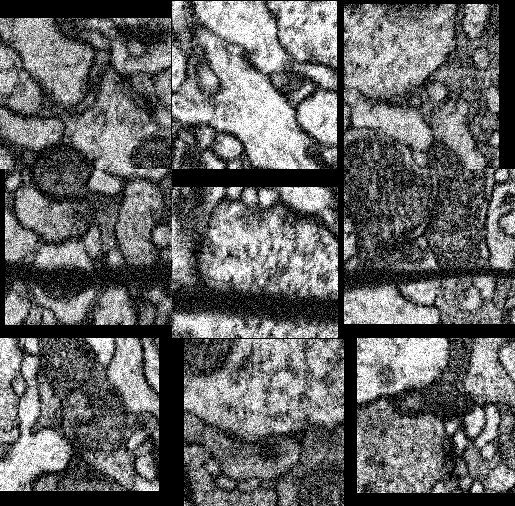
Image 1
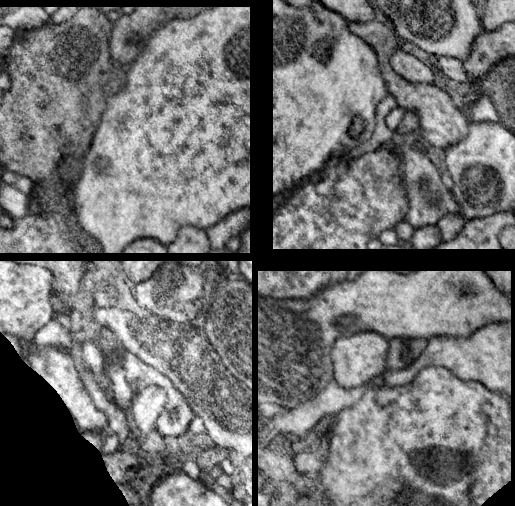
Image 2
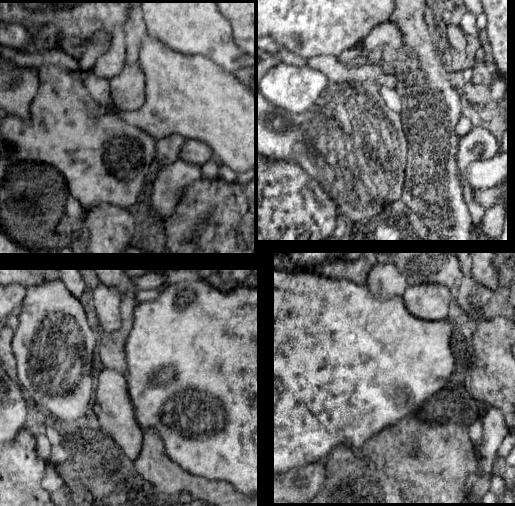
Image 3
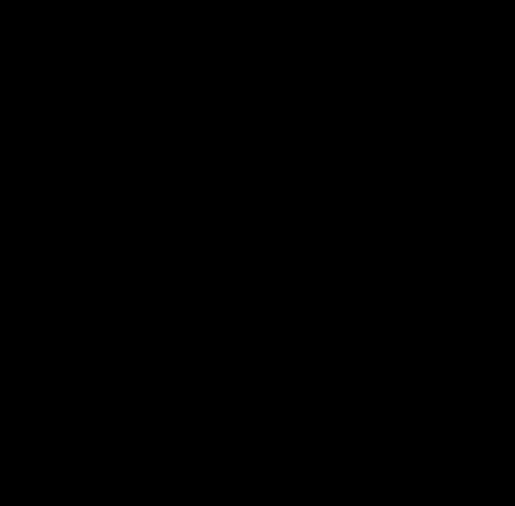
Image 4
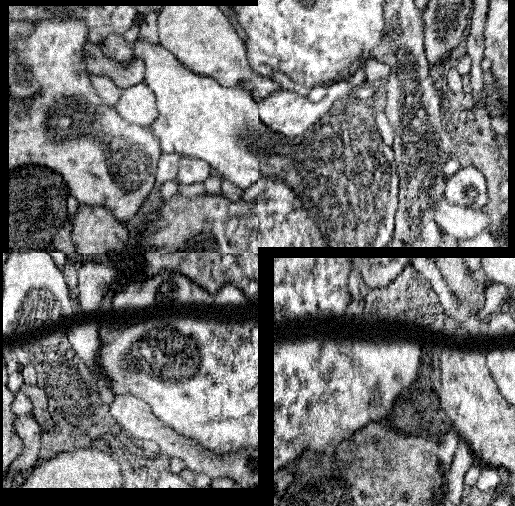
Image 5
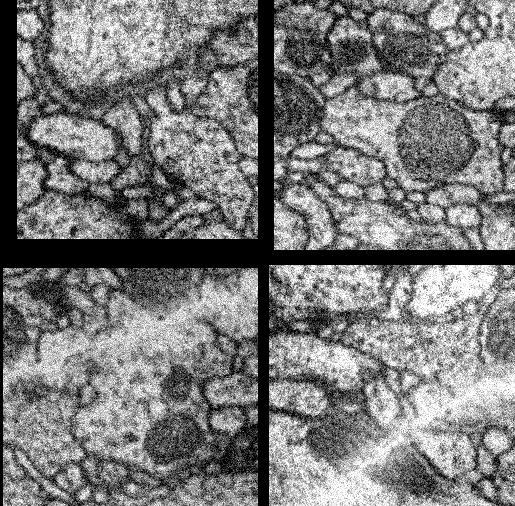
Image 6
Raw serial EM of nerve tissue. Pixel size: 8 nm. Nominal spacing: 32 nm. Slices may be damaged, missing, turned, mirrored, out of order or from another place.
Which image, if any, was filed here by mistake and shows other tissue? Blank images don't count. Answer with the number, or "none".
6

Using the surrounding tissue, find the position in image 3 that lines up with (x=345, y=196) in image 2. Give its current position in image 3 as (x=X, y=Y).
(x=235, y=234)

